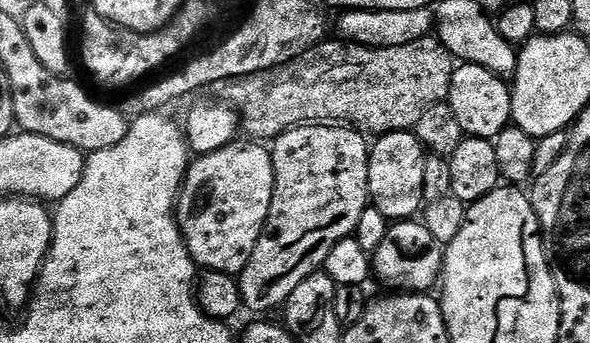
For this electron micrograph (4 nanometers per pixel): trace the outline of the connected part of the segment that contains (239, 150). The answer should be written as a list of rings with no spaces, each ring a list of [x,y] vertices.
[[[232,142],[212,153],[196,155],[187,165],[175,220],[196,265],[208,272],[224,272],[238,277],[245,270],[273,202],[273,158],[262,143]]]

